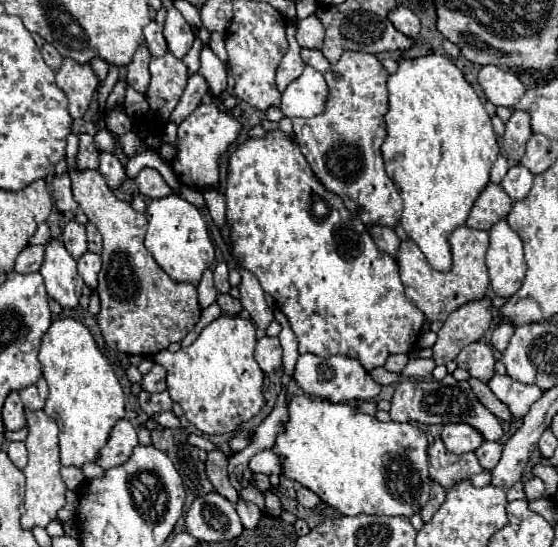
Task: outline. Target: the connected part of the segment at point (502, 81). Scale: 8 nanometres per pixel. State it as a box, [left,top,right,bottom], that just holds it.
[479,65,525,107]

